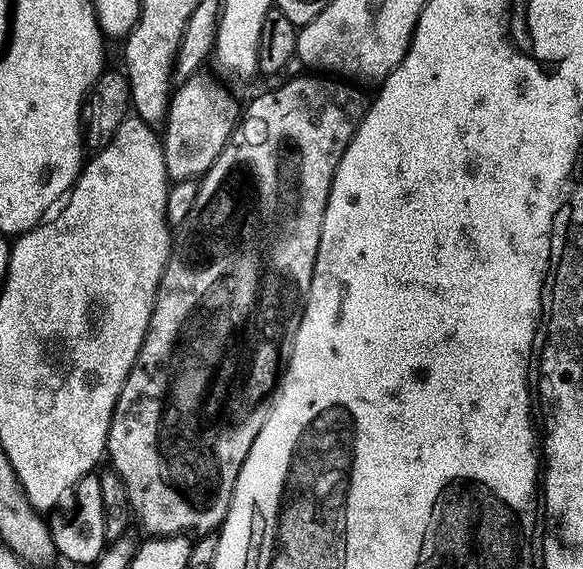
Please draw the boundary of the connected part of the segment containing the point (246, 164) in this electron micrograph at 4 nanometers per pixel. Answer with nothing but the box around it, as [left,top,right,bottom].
[105,75,368,538]

